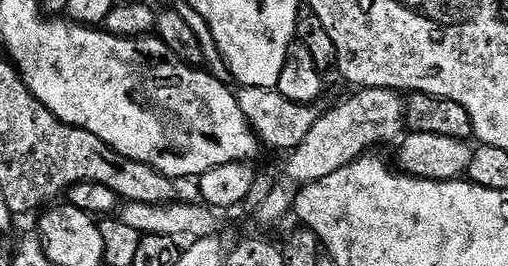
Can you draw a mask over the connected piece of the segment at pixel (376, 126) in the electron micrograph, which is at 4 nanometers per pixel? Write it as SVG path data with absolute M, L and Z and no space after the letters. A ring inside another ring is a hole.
M359 88L335 109L323 112L312 131L304 135L304 143L289 150L286 177L294 187L310 185L332 175L332 171L340 171L340 167L346 167L359 157L377 150L374 149L377 145L392 140L394 136L397 138L403 129L404 101L395 90Z

